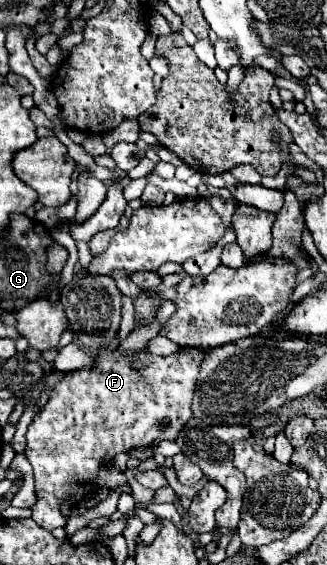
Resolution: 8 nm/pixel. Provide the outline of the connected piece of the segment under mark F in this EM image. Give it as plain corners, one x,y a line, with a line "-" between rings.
186,349
168,357
158,357
148,351
140,351
136,357
126,359
120,357
118,351
104,351
96,357
94,369
66,373
66,377
54,387
50,401
40,409
26,433
28,441
24,453
33,468
38,495
38,503
32,507
32,517
40,527
48,531
64,527
66,517
62,517
60,513
60,501
66,497
70,497
74,503
82,501
94,489
94,479
100,465
112,461
114,455
130,451
138,445
174,441
182,425
190,419
192,391
196,387
202,353
204,351
200,349

